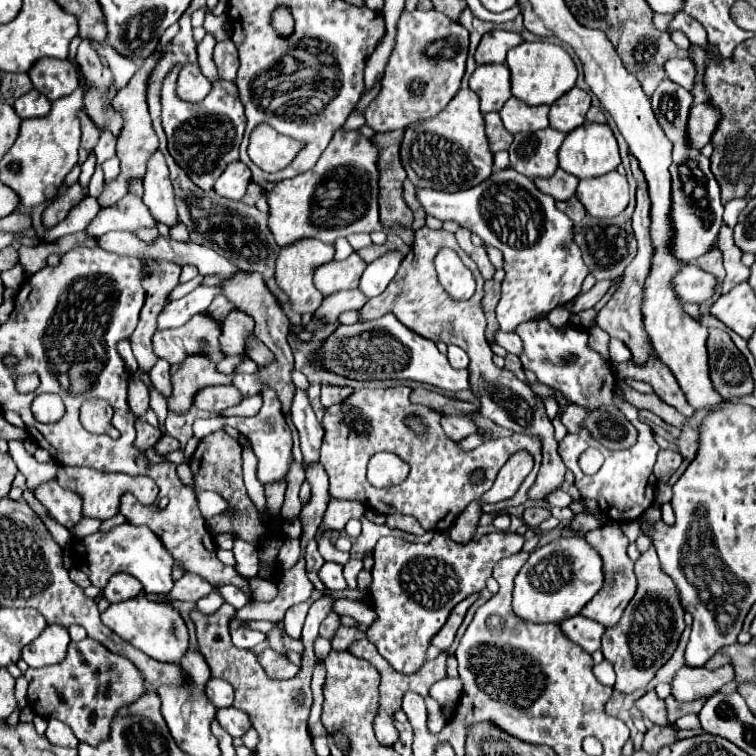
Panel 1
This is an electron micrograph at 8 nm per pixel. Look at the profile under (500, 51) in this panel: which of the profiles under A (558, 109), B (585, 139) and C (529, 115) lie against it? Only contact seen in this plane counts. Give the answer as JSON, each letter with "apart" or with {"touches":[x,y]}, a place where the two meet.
{"A":"apart","B":"apart","C":"apart"}

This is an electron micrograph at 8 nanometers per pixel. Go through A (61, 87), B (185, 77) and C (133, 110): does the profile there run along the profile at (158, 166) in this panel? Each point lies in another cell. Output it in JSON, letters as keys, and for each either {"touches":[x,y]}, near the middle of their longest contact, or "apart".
{"A":"apart","B":"apart","C":{"touches":[149,159]}}

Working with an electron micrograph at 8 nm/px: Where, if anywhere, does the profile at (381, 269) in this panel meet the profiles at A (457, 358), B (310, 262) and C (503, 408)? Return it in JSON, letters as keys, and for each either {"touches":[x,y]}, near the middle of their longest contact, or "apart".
{"A":"apart","B":"apart","C":{"touches":[390,280]}}

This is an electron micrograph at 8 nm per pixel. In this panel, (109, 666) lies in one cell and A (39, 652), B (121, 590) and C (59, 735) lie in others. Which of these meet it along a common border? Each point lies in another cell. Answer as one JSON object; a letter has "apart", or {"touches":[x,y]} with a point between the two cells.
{"A":{"touches":[55,663]},"B":"apart","C":{"touches":[67,726]}}

